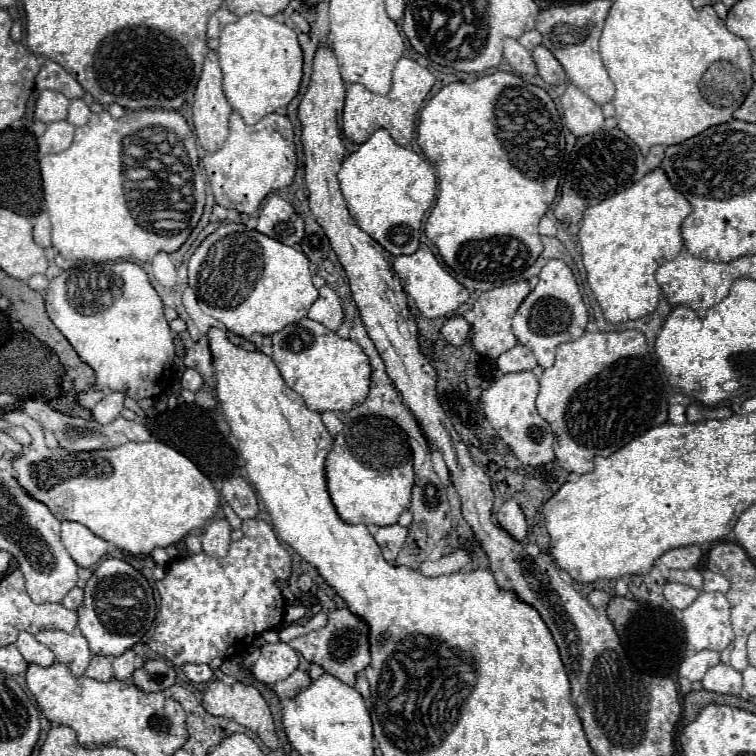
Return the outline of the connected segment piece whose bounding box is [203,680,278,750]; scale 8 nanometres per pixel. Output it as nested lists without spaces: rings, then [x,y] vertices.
[[[209,682],[205,692],[203,692],[203,708],[213,714],[213,716],[225,716],[231,718],[235,722],[239,722],[241,726],[249,728],[251,732],[259,734],[261,742],[269,748],[269,750],[277,750],[278,737],[275,730],[273,716],[265,698],[261,696],[261,692],[255,686],[245,686],[241,682],[235,682],[231,686],[223,684],[223,682]]]

